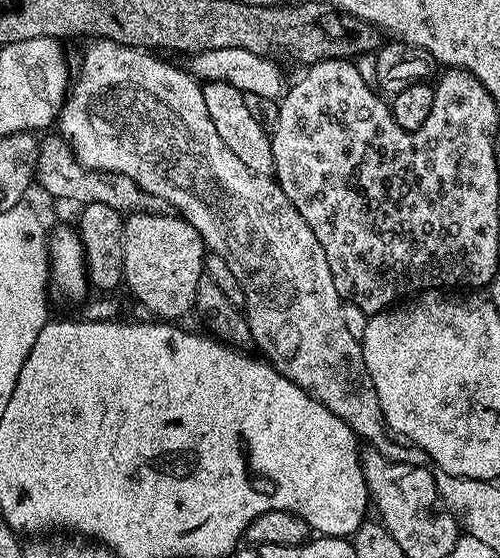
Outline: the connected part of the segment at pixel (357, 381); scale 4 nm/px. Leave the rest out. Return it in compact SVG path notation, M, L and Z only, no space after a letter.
M101 38L91 39L87 44L90 45L87 46L86 53L82 56L82 65L76 68L76 75L66 93L66 100L62 103L62 111L56 117L57 131L70 147L70 151L73 152L76 159L85 168L91 168L97 172L115 172L132 178L132 182L137 184L139 188L143 188L148 195L160 198L163 205L170 207L171 204L174 207L171 209L180 213L182 219L188 221L202 235L203 245L213 255L224 258L224 262L228 262L228 267L232 269L232 274L236 274L236 282L240 282L246 299L244 311L250 327L250 339L255 345L258 343L259 350L257 349L257 351L279 372L284 373L289 380L296 382L305 392L317 398L324 406L328 406L328 410L332 410L332 414L336 414L336 418L344 421L354 431L355 436L365 441L369 447L380 450L380 454L384 454L396 462L415 464L421 468L427 467L431 463L427 452L420 450L416 445L399 438L397 435L391 434L384 427L380 398L376 398L376 386L372 386L372 374L368 374L368 366L364 366L362 345L359 340L352 338L352 333L344 326L344 314L342 313L344 301L342 295L336 290L336 282L332 270L328 266L324 246L320 246L316 234L312 234L312 226L308 226L308 222L304 222L304 218L300 218L300 210L296 210L296 206L292 206L292 202L288 202L288 194L284 194L284 190L280 190L278 181L248 170L248 166L244 166L244 162L240 162L240 158L236 158L236 154L232 154L232 150L228 150L228 146L224 146L220 134L216 134L216 126L212 126L212 118L208 118L208 110L204 106L202 84L195 80L189 71L182 69L181 72L176 65L166 61L169 59L163 58L153 51L130 48L126 44L116 43L115 40Z

